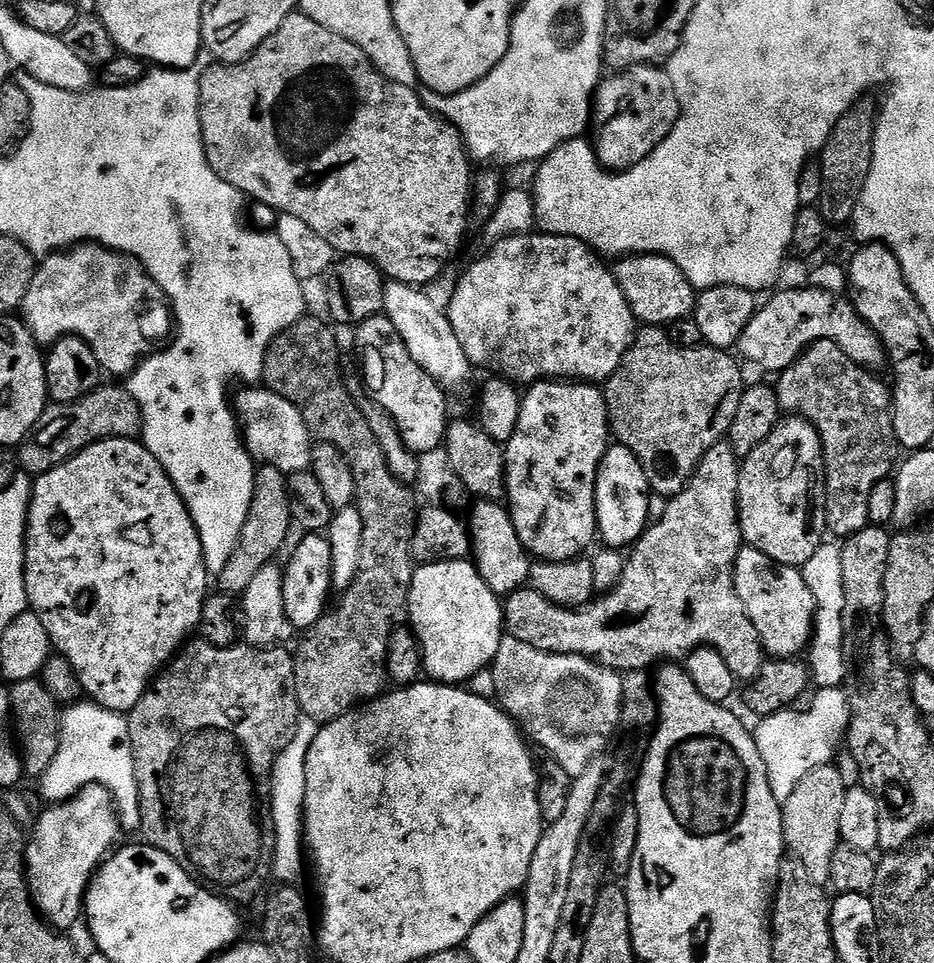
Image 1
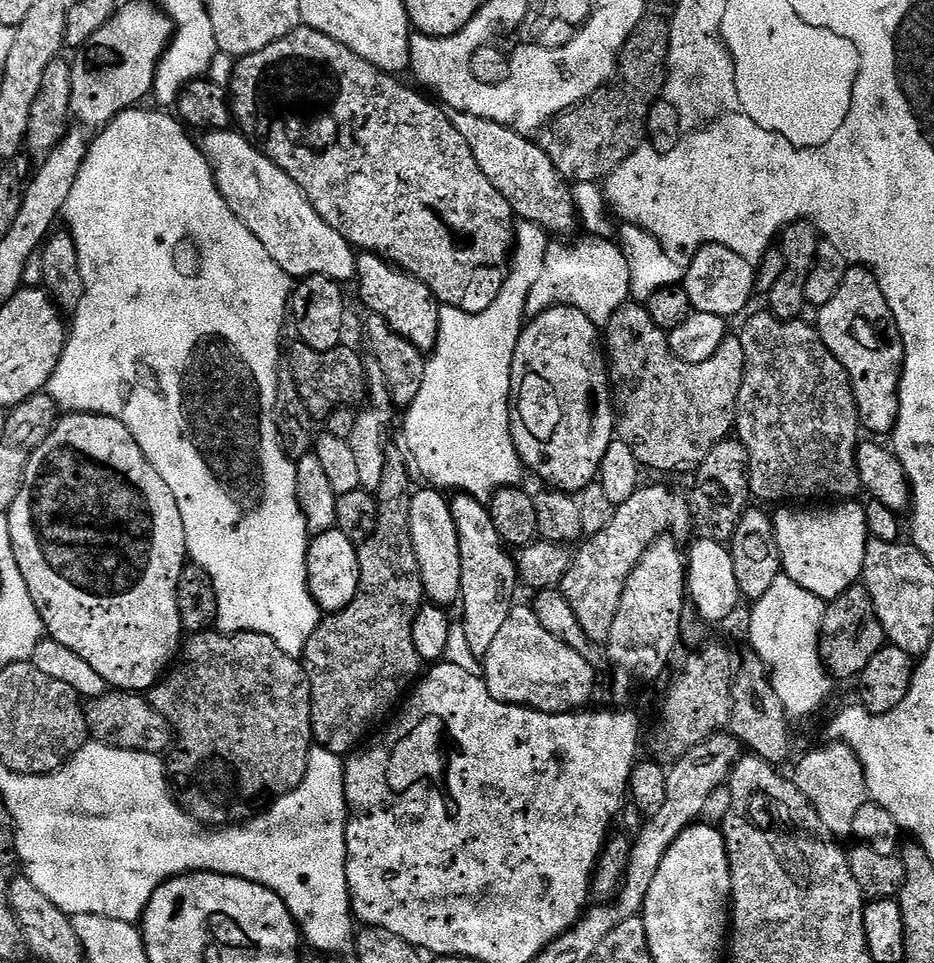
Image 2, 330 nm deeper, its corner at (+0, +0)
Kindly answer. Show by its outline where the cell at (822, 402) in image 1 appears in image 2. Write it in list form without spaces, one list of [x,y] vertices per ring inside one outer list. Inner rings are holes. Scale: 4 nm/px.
[[[771,311],[756,312],[744,324],[744,329],[738,332],[742,342],[742,350],[746,354],[746,366],[742,378],[742,390],[738,390],[736,399],[736,423],[734,425],[735,439],[746,446],[748,455],[748,485],[752,496],[760,500],[780,500],[776,502],[824,502],[829,496],[829,501],[843,502],[861,495],[862,489],[858,478],[858,466],[856,465],[856,445],[861,443],[862,429],[860,415],[854,402],[852,386],[848,383],[848,376],[844,373],[844,367],[826,350],[819,331],[811,323],[804,323],[801,319],[778,320]]]

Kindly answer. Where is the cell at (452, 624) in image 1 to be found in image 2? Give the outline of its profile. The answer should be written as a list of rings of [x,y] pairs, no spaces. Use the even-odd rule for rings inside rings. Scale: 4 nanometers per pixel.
[[[431,486],[413,491],[410,502],[410,538],[418,558],[425,597],[441,606],[460,599],[462,563],[459,558],[458,530],[455,529],[449,497]]]

